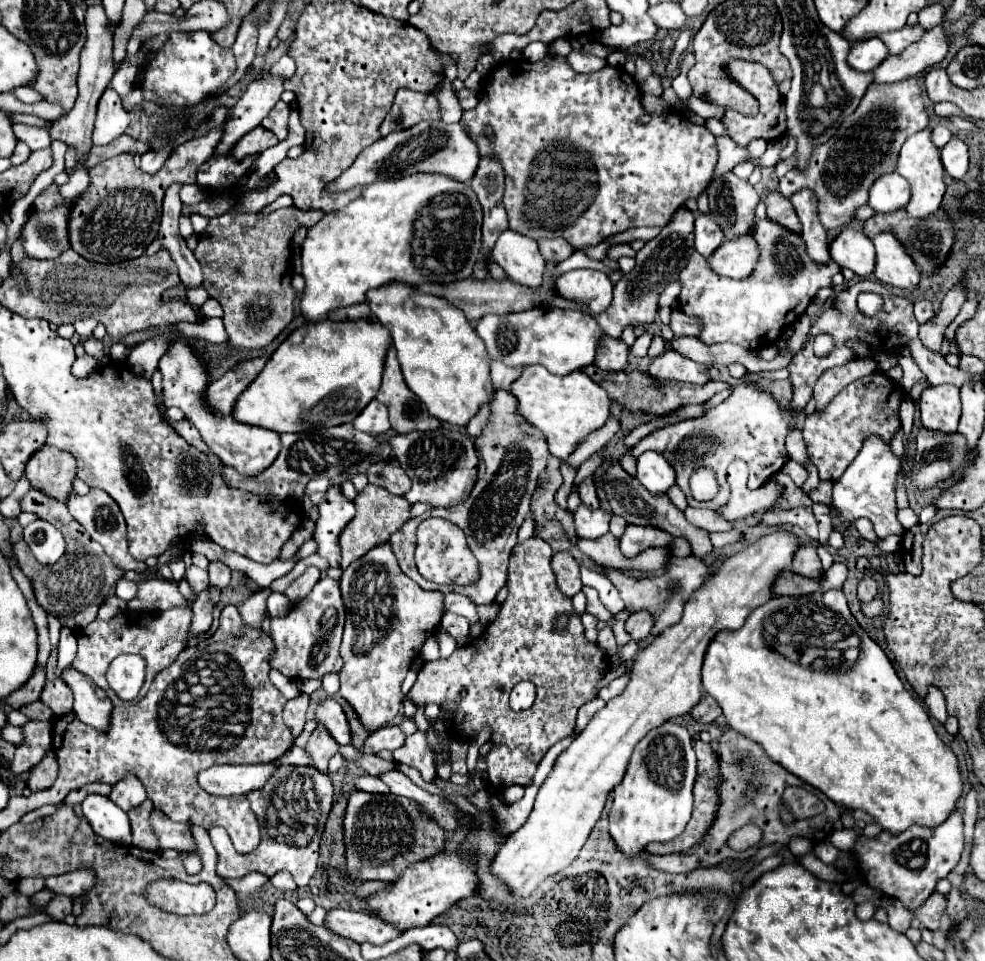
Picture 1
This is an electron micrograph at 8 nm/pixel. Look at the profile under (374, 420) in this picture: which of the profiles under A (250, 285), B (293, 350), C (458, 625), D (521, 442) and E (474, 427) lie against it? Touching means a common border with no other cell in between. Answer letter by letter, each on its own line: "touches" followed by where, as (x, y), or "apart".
A: apart
B: touches (362, 410)
C: apart
D: apart
E: apart

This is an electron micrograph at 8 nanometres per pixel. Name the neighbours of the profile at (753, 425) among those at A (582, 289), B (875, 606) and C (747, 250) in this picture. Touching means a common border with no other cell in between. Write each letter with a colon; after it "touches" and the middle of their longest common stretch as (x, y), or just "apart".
A: apart
B: apart
C: apart

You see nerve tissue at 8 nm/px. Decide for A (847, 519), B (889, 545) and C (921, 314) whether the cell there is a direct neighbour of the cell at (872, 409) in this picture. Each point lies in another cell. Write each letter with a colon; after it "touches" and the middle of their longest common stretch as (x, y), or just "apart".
A: touches (861, 449)
B: apart
C: apart

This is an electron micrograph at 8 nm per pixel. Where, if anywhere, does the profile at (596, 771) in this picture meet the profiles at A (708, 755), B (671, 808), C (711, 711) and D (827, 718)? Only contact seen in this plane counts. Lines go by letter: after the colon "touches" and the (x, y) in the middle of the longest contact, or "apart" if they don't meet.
A: apart
B: touches (635, 747)
C: touches (695, 703)
D: touches (720, 632)

